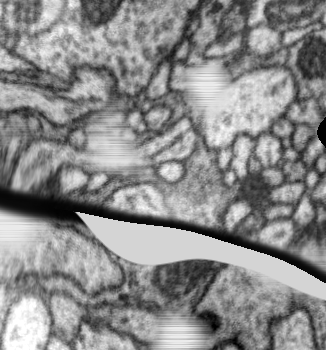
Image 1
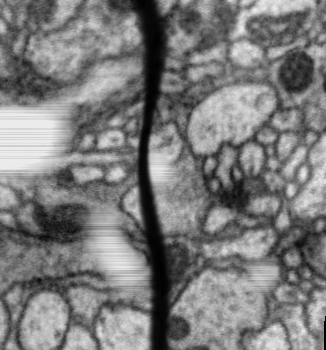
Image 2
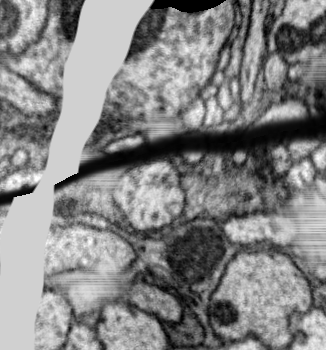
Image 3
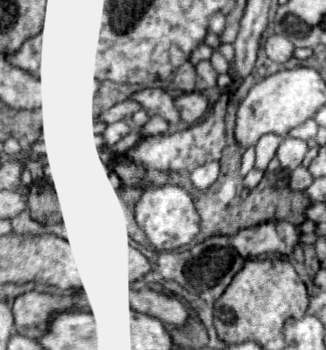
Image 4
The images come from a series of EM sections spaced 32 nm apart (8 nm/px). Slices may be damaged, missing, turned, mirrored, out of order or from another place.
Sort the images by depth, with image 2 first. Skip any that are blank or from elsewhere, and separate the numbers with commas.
2, 1, 3, 4

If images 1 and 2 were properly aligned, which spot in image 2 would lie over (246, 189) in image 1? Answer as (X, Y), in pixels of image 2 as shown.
(228, 196)

